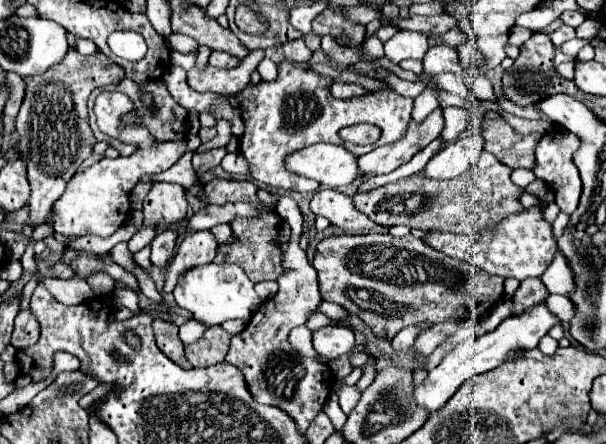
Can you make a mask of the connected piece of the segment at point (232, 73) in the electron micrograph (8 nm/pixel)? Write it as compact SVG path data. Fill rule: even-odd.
M264 50L250 52L238 68L214 68L206 66L204 70L196 68L196 72L188 72L188 84L200 92L218 92L218 94L232 94L240 88L246 88L250 82L250 74L258 68L260 60L264 58Z

